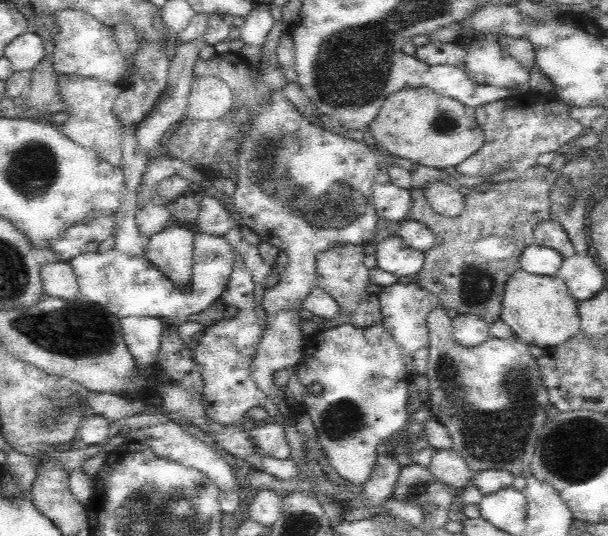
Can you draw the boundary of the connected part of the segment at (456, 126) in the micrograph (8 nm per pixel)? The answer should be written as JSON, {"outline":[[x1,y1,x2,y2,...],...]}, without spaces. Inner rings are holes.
{"outline":[[404,89,400,93,388,95,380,109,380,115,376,115,369,125,374,133,374,139,378,141,376,145,381,151,398,157,406,157,415,164,440,170,460,165,485,143,483,130,475,118,475,108,466,107,460,101,438,95,430,89]]}

